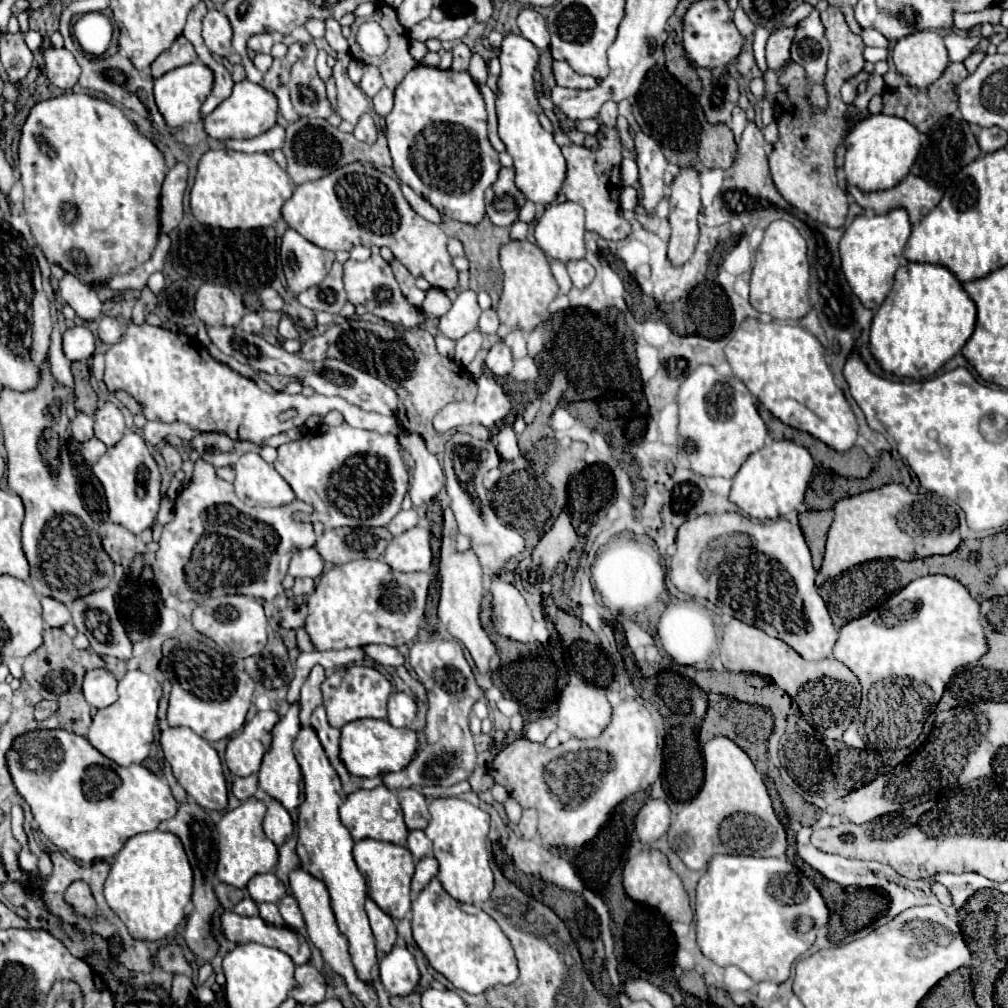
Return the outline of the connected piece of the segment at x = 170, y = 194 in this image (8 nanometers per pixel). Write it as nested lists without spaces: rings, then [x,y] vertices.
[[[178,162],[166,174],[160,198],[160,224],[164,234],[174,230],[182,222],[182,198],[186,190],[186,180],[188,180],[188,166],[182,162]]]

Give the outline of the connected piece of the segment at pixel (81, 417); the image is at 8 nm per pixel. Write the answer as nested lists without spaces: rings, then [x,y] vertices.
[[[78,412],[78,416],[74,418],[72,422],[72,434],[74,434],[74,440],[76,442],[86,442],[94,436],[92,432],[92,426],[94,426],[94,420],[82,412]]]

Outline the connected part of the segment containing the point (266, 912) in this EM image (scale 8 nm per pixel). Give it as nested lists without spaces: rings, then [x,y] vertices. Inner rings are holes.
[[[258,904],[258,908],[260,908],[260,916],[262,916],[268,924],[284,926],[284,918],[280,916],[276,904]]]

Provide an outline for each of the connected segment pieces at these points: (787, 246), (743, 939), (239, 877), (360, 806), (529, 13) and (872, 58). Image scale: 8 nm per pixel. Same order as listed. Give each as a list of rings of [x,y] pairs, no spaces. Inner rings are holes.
[[[786,220],[772,222],[756,252],[756,264],[750,278],[750,304],[758,312],[770,314],[774,320],[798,322],[812,308],[808,302],[809,269],[806,244],[800,232],[796,232],[796,228]]]
[[[714,854],[706,874],[696,888],[696,942],[706,958],[718,966],[738,966],[754,982],[770,980],[782,984],[790,968],[816,938],[818,928],[828,924],[828,908],[812,882],[782,856],[738,856]]]
[[[252,796],[252,798],[244,800],[238,808],[226,812],[216,825],[219,855],[216,876],[222,882],[232,884],[236,888],[246,888],[246,884],[252,876],[274,870],[274,866],[278,862],[278,848],[272,844],[272,840],[266,838],[266,834],[262,830],[264,814],[266,814],[264,802],[260,802]]]
[[[380,784],[372,790],[356,790],[356,792],[348,794],[344,804],[340,806],[340,822],[348,828],[348,832],[352,834],[352,838],[356,842],[364,840],[364,838],[374,838],[374,840],[384,840],[384,842],[404,846],[406,838],[408,838],[408,828],[404,824],[398,798],[384,784]]]
[[[524,8],[518,14],[518,28],[520,28],[520,34],[526,40],[530,40],[540,52],[548,50],[548,46],[550,46],[550,34],[548,34],[546,20],[542,18],[542,14],[538,14],[538,12],[530,10],[530,8]]]
[[[866,47],[863,57],[867,62],[878,62],[888,60],[888,49]]]

